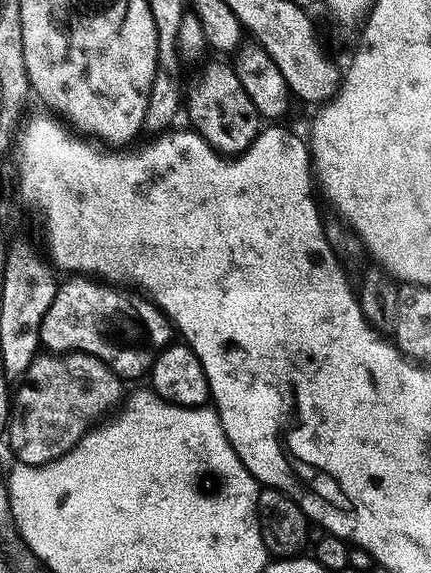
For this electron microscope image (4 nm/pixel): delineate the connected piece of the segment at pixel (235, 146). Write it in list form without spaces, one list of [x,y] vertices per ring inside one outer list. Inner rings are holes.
[[[214,60],[206,64],[194,77],[189,77],[184,92],[184,116],[190,119],[189,127],[202,136],[216,151],[223,154],[237,154],[257,138],[260,131],[260,117],[252,98],[244,94],[240,78],[229,63]]]

